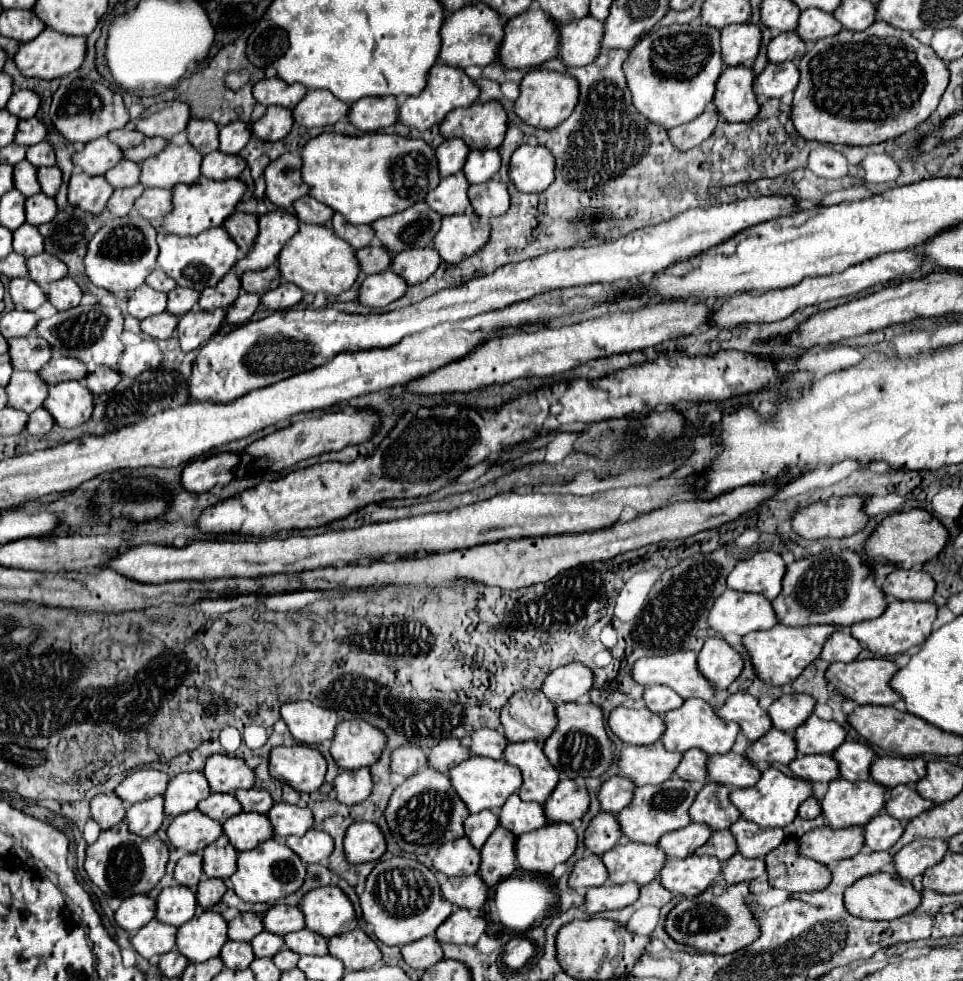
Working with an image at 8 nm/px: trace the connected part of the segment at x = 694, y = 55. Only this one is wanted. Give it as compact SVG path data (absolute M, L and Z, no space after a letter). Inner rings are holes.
M701 20L689 24L671 24L659 28L645 38L641 38L635 48L629 52L629 58L623 64L629 90L633 94L633 106L651 122L661 124L663 128L673 128L685 122L695 120L705 112L705 108L713 102L713 94L717 90L717 80L725 68L721 56L721 32L713 26L703 24Z

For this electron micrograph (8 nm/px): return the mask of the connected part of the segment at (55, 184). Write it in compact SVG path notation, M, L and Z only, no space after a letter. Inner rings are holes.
M49 166L49 168L39 168L37 170L37 176L39 176L39 184L41 184L41 190L47 194L47 196L57 196L59 192L59 186L61 186L61 170L57 166Z

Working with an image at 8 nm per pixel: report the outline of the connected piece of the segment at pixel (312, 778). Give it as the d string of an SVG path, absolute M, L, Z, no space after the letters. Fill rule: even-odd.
M305 744L279 746L269 754L269 772L297 792L315 792L325 780L327 760L317 748Z

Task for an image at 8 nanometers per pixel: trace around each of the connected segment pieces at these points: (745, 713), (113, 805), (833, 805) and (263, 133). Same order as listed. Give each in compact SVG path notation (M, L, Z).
M747 692L731 694L723 708L717 710L717 714L727 722L737 722L751 742L759 740L773 728L767 710L763 710L759 700Z
M97 794L91 800L91 814L101 824L101 828L107 830L107 828L113 828L125 820L127 806L115 794Z
M837 778L829 784L829 790L821 800L823 816L833 828L865 826L885 808L885 794L887 788L873 780L849 782Z
M269 106L267 108L267 114L257 120L257 122L251 122L249 128L253 128L253 134L259 136L261 140L283 140L291 128L293 128L293 114L291 110L287 108L281 108L281 106Z

